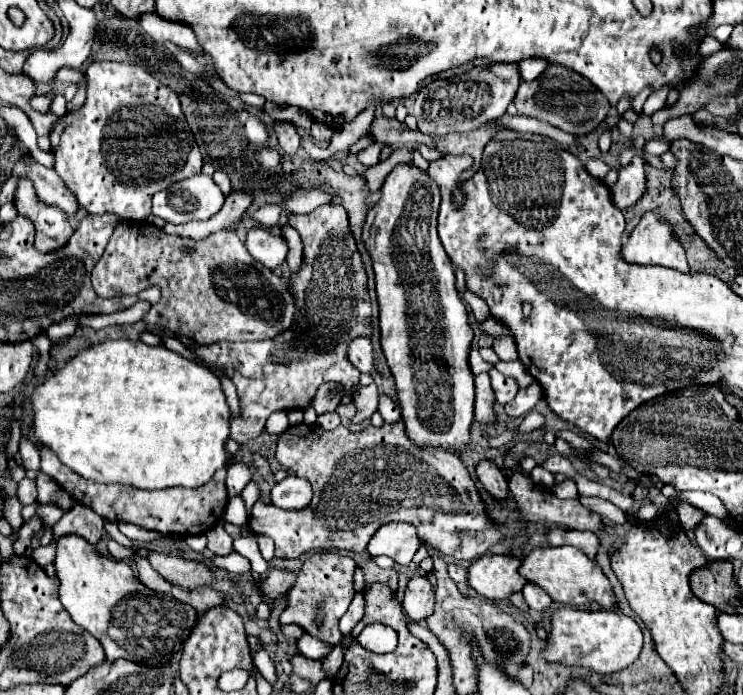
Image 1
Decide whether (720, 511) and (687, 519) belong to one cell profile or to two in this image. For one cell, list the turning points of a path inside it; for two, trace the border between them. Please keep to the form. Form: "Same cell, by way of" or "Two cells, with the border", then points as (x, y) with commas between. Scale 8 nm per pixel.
Two cells, with the border (677, 498), (683, 501), (688, 501), (691, 505), (693, 505), (693, 507), (700, 509), (704, 514)

